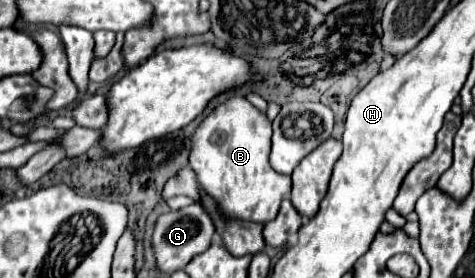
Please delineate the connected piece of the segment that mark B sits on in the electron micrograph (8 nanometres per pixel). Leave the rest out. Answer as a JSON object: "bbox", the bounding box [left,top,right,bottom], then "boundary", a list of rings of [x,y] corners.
{"bbox":[189,94,291,224],"boundary":[[[233,94],[225,102],[215,106],[211,114],[205,116],[203,122],[195,128],[191,138],[189,166],[195,170],[201,188],[217,200],[219,208],[227,216],[265,224],[277,216],[281,200],[287,198],[291,192],[291,176],[277,174],[269,164],[269,154],[271,154],[271,120],[267,118],[265,112],[257,110],[247,98]]]}

